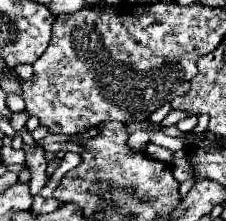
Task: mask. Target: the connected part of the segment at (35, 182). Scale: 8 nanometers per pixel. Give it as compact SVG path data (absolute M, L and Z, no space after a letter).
M39 144L37 146L25 146L23 150L25 150L25 164L27 164L29 172L31 172L29 188L37 196L39 190L49 180L49 176L47 176L47 164L45 164L45 150Z

